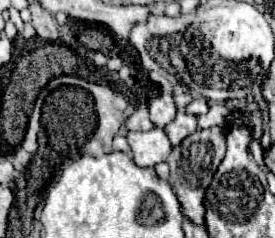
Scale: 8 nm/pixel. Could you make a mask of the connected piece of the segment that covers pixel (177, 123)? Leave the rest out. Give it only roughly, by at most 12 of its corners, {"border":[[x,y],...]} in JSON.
{"border":[[178,113],[168,123],[166,135],[178,145],[198,129],[198,119]]}

